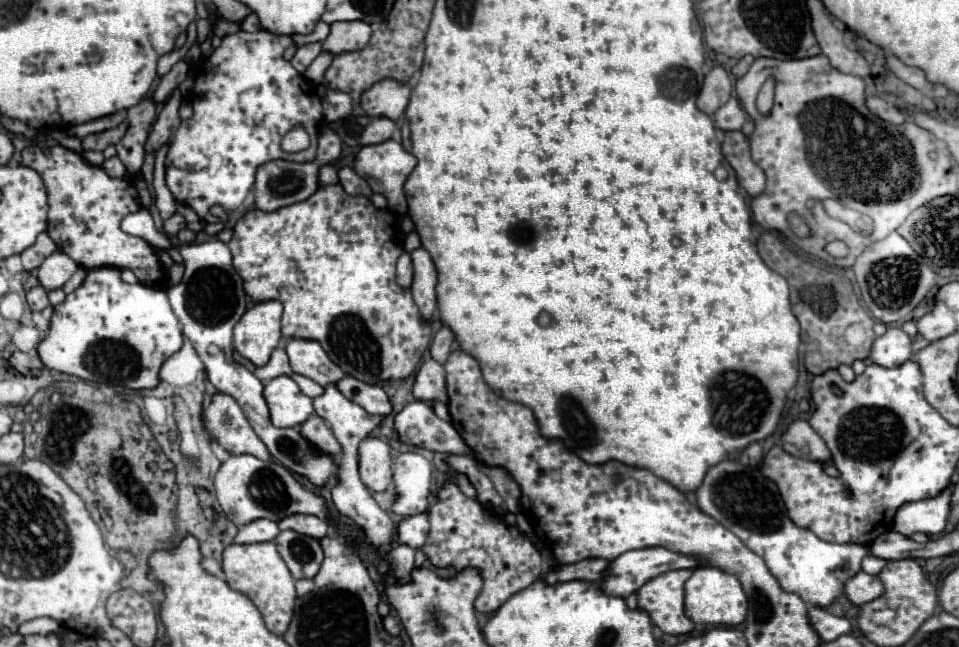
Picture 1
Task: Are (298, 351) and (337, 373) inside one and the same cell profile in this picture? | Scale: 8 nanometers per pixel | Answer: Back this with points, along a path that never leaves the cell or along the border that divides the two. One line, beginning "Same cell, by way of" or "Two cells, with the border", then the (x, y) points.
Same cell, by way of (318, 352)

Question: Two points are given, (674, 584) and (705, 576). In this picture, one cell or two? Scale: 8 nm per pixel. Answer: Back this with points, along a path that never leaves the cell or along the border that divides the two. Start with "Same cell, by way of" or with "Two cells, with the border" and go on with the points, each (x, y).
Two cells, with the border (693, 570), (692, 576), (685, 584), (685, 612), (699, 626)

